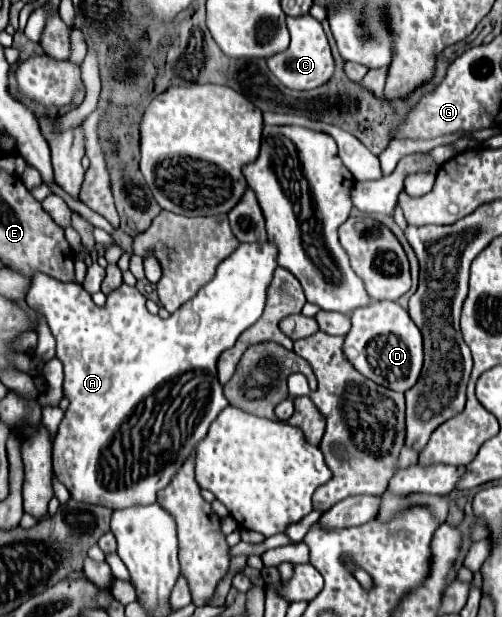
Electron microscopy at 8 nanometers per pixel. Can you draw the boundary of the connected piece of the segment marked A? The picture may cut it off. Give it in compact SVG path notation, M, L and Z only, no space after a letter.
M242 243L218 265L214 279L168 319L150 315L146 297L136 287L122 285L108 295L104 307L96 307L91 295L80 285L56 281L40 271L32 275L26 303L46 315L52 335L56 337L56 357L64 363L64 395L70 407L58 427L52 465L72 499L100 503L108 509L156 501L158 491L172 481L206 437L210 423L228 405L216 375L216 361L222 351L236 343L244 329L260 319L266 289L276 267L276 247L272 247L272 243Z

